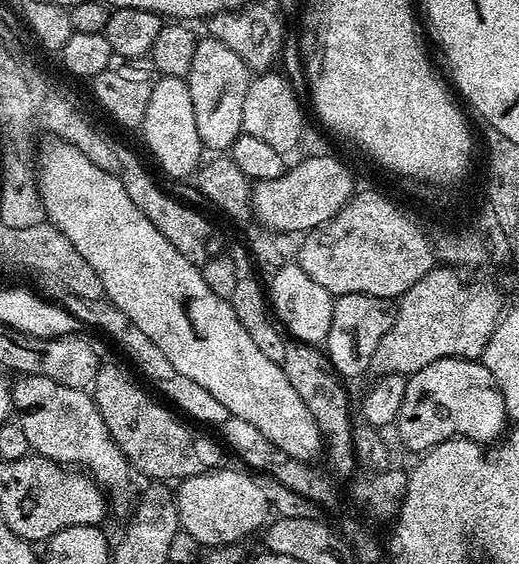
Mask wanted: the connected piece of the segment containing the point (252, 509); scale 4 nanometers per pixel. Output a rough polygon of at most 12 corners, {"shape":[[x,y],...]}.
{"shape":[[220,468],[184,478],[180,527],[230,547],[268,521],[267,494]]}

